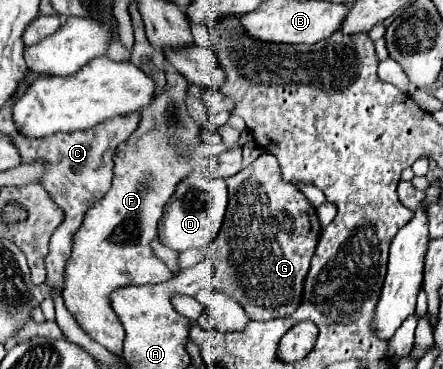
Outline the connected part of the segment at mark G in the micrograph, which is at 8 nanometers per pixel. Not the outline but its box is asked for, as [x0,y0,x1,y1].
[210,153,320,321]

